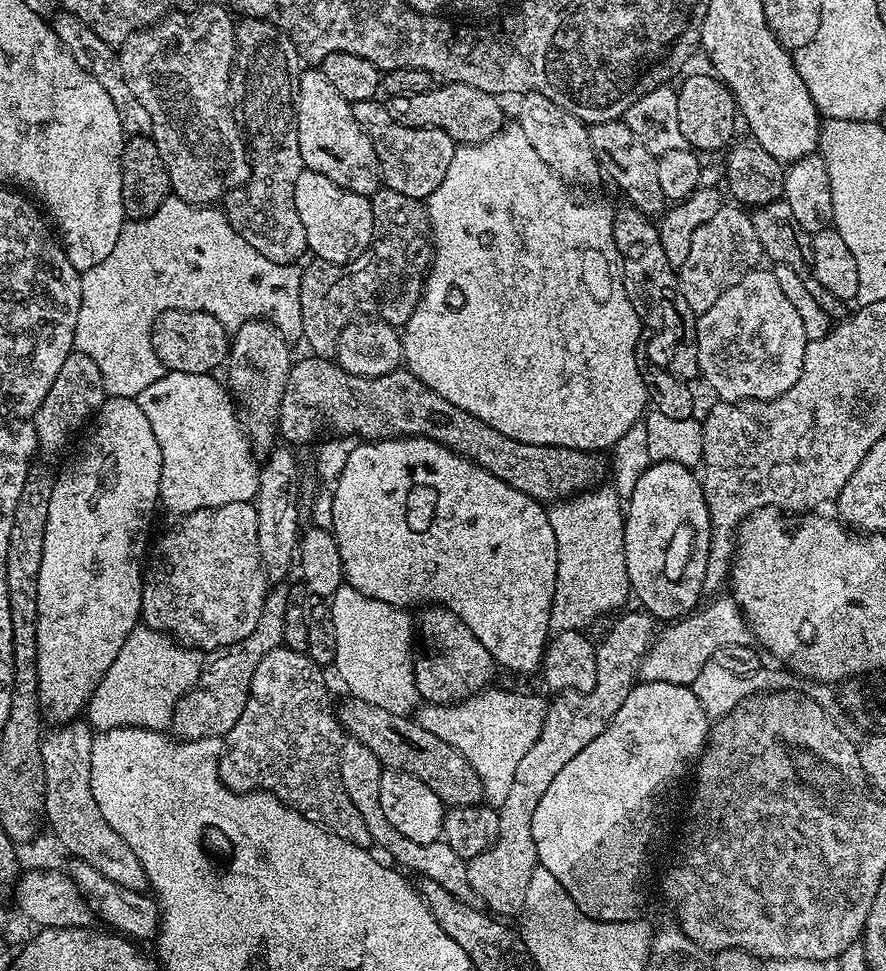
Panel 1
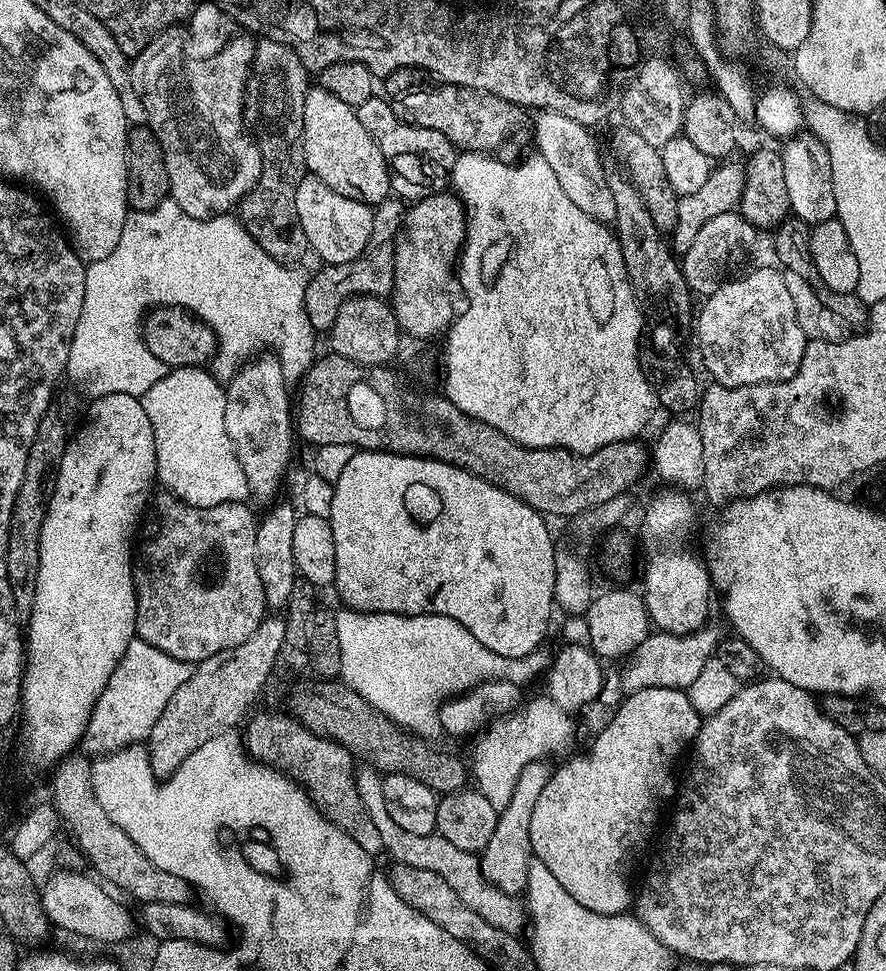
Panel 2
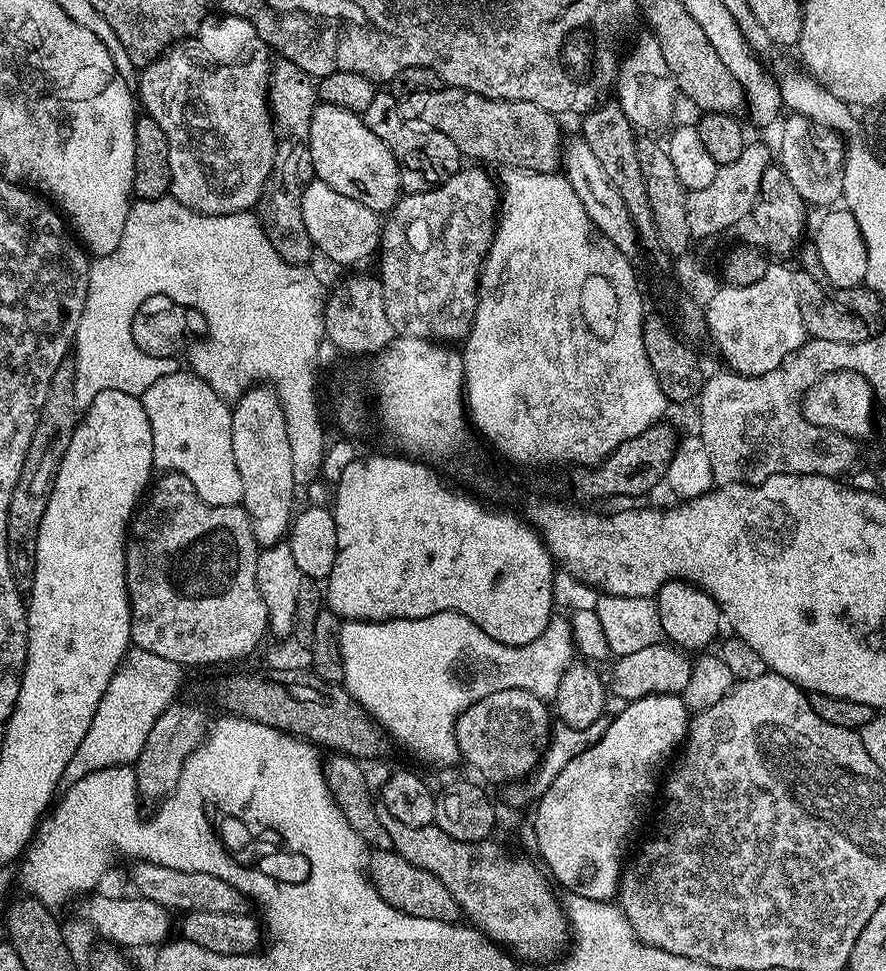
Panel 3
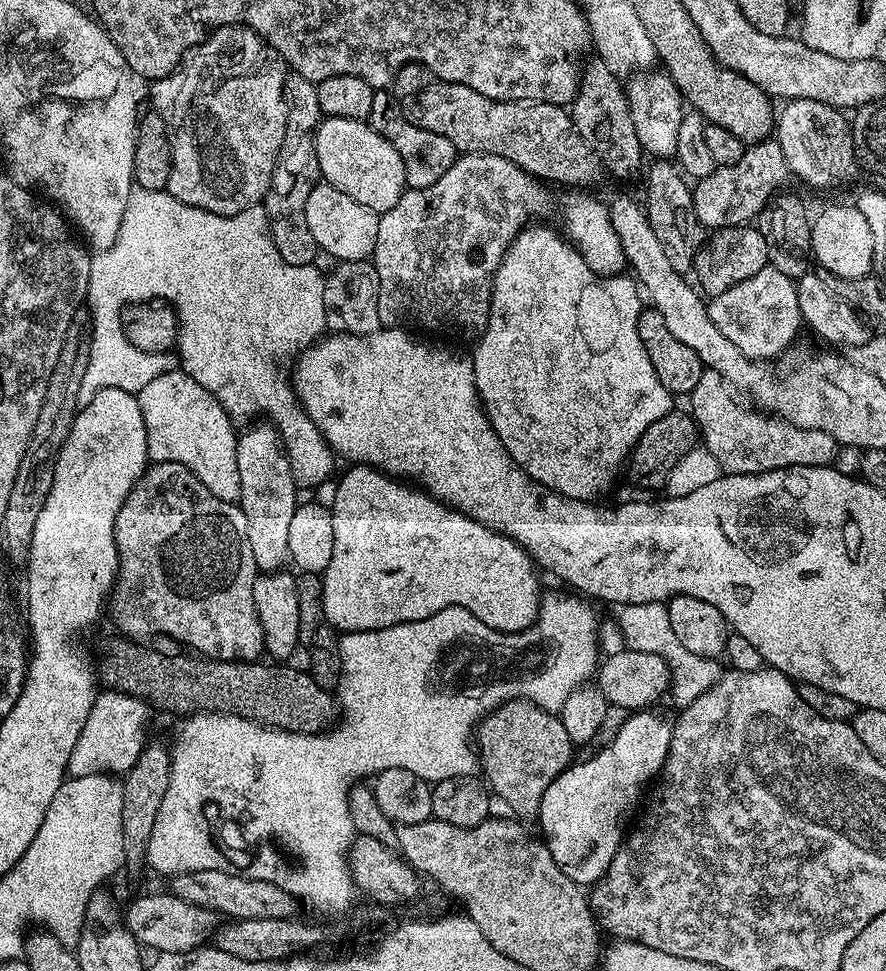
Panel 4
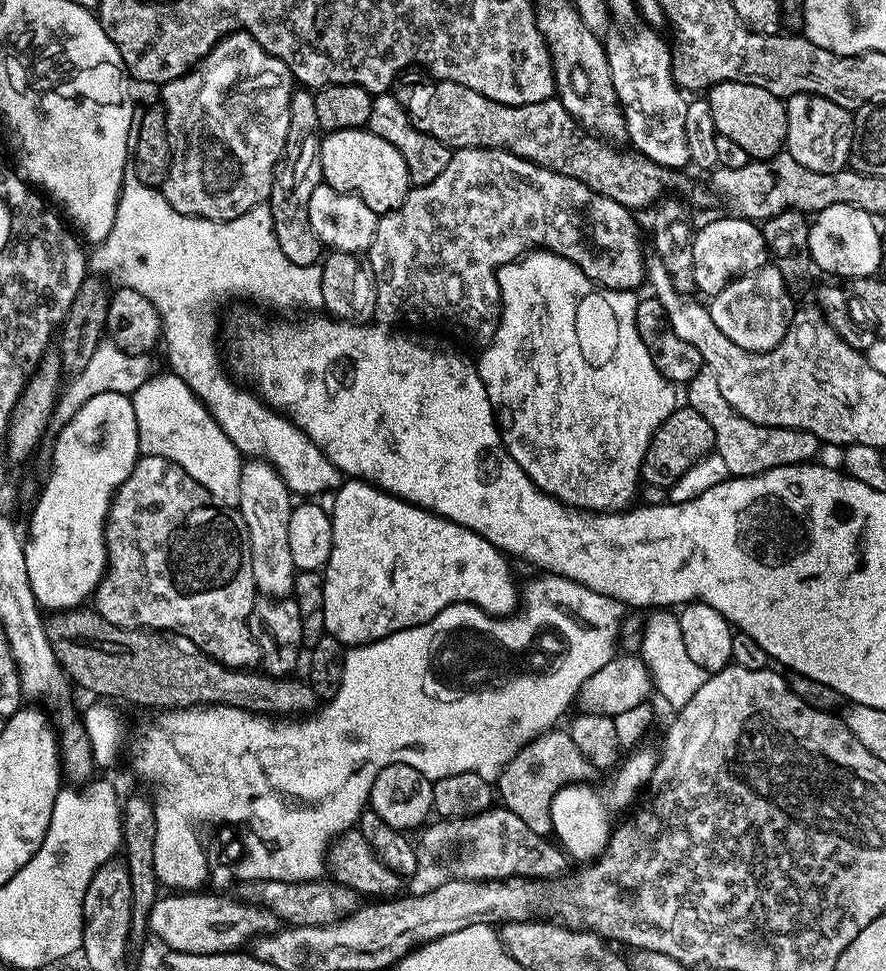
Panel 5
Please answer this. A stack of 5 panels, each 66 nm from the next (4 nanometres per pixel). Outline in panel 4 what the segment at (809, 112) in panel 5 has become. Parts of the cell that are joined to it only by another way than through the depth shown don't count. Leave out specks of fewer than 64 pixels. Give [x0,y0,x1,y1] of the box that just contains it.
[774,98,857,188]

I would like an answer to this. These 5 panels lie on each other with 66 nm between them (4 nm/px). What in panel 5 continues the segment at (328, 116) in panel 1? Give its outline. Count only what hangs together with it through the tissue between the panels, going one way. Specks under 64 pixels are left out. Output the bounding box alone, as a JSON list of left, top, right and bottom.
[320,127,410,214]

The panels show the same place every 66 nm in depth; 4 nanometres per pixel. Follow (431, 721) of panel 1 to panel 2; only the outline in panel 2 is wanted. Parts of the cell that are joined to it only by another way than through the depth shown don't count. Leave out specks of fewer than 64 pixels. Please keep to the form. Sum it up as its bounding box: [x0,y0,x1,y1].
[470,694,574,811]

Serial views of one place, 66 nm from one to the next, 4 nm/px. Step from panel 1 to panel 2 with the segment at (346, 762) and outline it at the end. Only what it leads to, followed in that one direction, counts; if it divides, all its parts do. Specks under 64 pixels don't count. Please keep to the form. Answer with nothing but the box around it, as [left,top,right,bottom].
[355,766,526,933]

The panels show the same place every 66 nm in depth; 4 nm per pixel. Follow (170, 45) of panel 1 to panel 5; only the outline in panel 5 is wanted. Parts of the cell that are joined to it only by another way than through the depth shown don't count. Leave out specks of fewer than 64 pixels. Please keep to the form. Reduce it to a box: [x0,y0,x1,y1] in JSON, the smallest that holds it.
[162,32,294,220]

